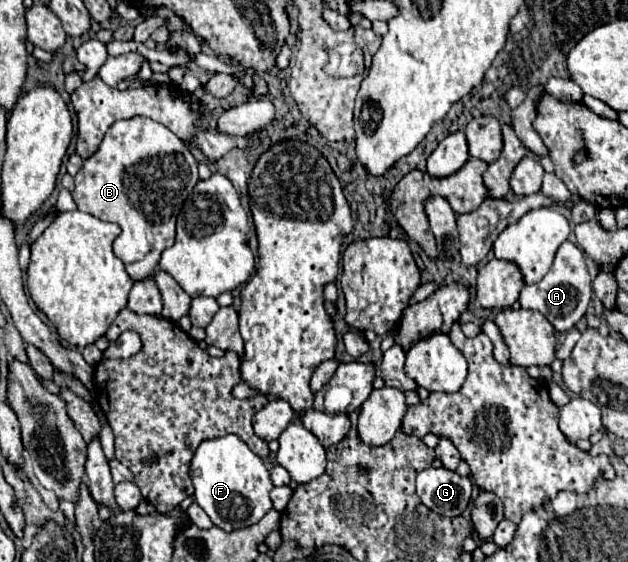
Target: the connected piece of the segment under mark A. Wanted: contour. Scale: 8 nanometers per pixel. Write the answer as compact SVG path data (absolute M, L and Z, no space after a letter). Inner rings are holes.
M570 241L562 243L550 271L542 277L542 281L534 285L526 285L520 293L520 305L524 309L540 311L556 331L568 331L572 329L586 313L588 303L592 297L592 277L588 273L588 265L584 259L584 253Z

